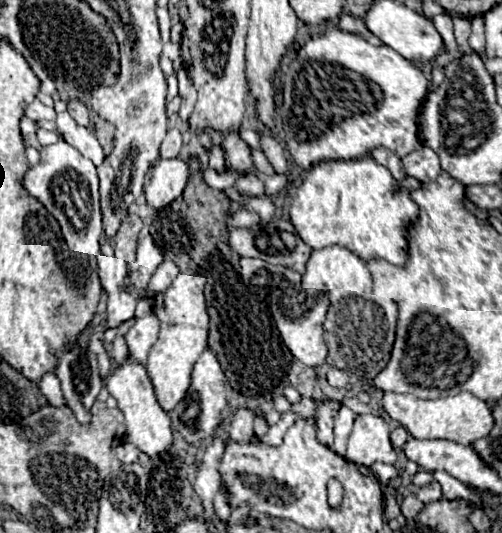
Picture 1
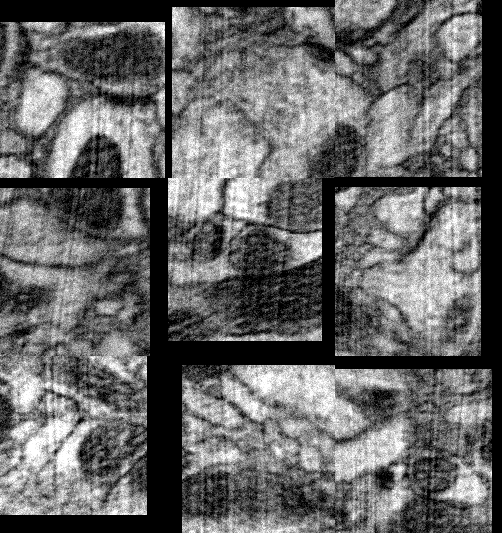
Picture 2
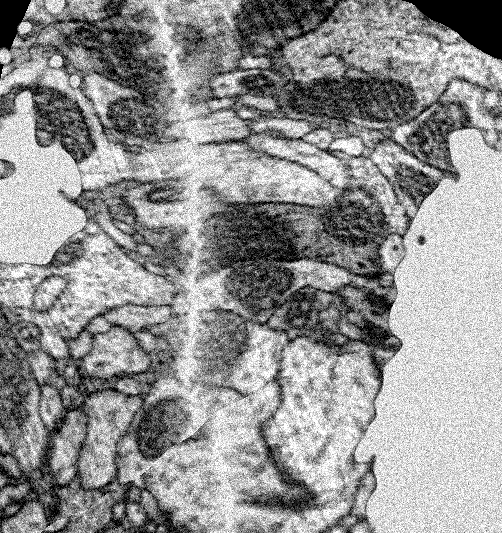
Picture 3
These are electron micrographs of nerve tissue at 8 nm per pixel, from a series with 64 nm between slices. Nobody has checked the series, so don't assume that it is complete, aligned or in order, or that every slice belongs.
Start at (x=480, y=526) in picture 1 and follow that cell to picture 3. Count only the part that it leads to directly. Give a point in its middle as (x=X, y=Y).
(x=8, y=464)

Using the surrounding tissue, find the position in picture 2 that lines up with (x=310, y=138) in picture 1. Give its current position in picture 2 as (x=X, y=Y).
(x=118, y=213)

